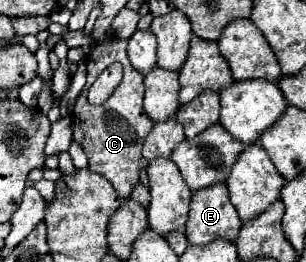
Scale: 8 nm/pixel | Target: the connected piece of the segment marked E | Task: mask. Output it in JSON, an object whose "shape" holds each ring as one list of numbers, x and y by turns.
{"shape":[[224,183,194,191,188,223,184,225,184,233,192,245,208,245,216,237,236,241,240,225,242,221,228,199]]}

